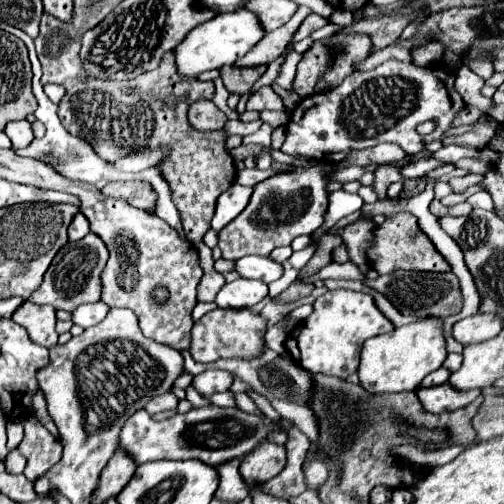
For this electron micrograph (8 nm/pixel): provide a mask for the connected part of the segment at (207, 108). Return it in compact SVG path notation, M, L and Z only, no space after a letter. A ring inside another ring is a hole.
M198 100L188 108L188 122L198 132L223 129L227 117L210 100Z

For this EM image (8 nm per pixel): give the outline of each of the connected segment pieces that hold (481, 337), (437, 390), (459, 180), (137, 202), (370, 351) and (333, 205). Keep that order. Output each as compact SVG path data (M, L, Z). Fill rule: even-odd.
M476 314L470 318L464 318L454 324L452 336L462 346L470 346L476 342L484 342L488 338L494 338L496 332L502 330L502 322L494 314Z
M440 384L440 386L430 386L430 388L418 388L416 390L416 396L418 396L420 404L424 406L426 412L432 412L432 414L458 410L458 408L470 404L478 394L480 394L480 390L458 392L450 384Z
M468 174L464 177L455 177L450 180L450 186L452 186L452 190L456 192L456 194L460 194L460 192L464 192L471 184L477 184L482 181L484 175L480 174Z
M112 182L104 186L102 192L110 198L124 198L130 206L146 212L152 212L156 202L156 194L146 182ZM148 192L150 192L150 198L148 198Z
M426 318L420 322L412 322L408 326L394 328L392 334L374 336L364 342L360 368L358 368L360 386L372 394L416 390L424 380L424 376L442 366L444 358L446 358L446 344L440 320Z
M336 190L336 192L332 192L332 194L330 194L330 204L328 204L328 214L326 214L328 218L326 218L326 222L320 226L320 230L316 230L316 232L312 234L312 242L314 242L320 234L324 234L328 228L332 228L338 220L342 220L342 218L358 212L362 206L364 206L364 202L362 202L362 198L360 198L358 194L350 194L350 192L346 192L346 190Z

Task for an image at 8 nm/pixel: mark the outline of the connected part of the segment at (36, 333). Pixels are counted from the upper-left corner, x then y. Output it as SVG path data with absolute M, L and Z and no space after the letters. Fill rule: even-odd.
M24 302L14 314L12 320L20 326L24 326L32 340L38 344L44 344L46 348L52 348L58 340L58 332L54 328L56 324L56 310L52 306L38 306L32 302Z

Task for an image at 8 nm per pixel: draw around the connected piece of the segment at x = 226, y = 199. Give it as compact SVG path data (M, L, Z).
M232 184L224 194L220 194L218 204L216 204L216 214L212 218L212 230L220 232L226 224L230 224L248 204L252 196L252 188Z

